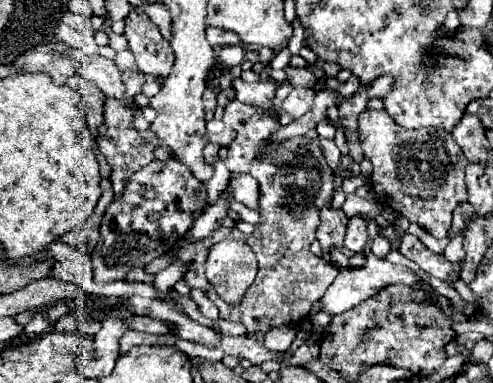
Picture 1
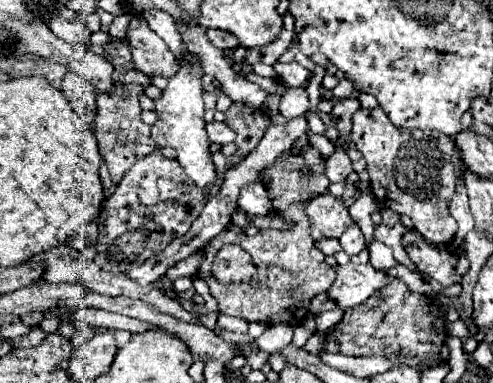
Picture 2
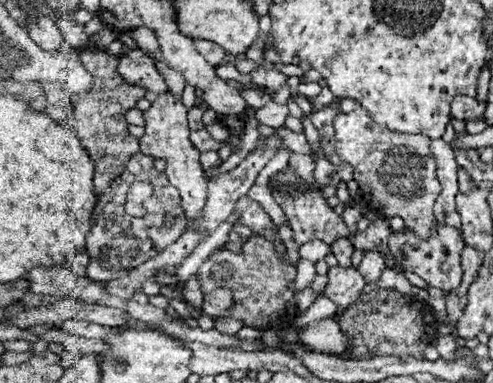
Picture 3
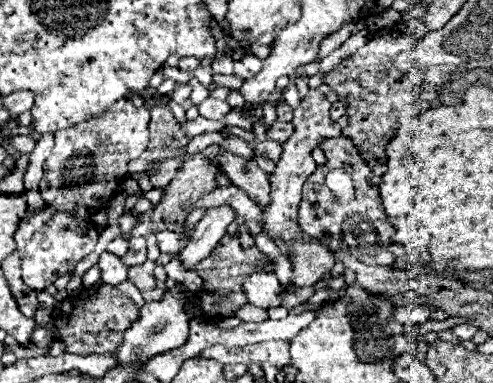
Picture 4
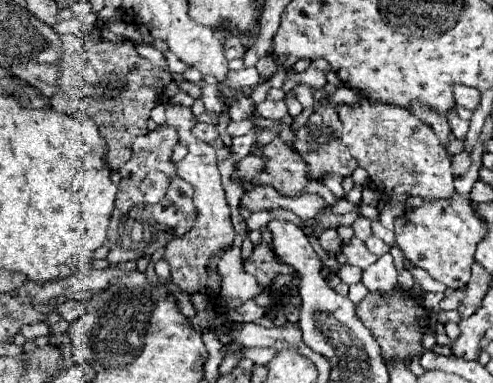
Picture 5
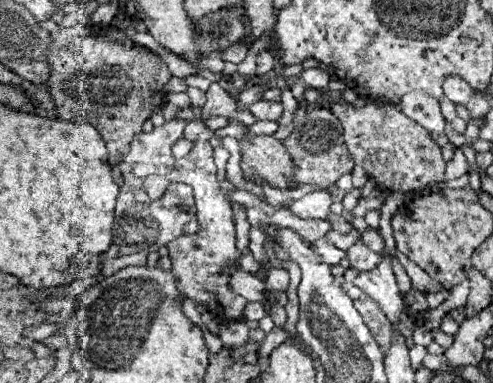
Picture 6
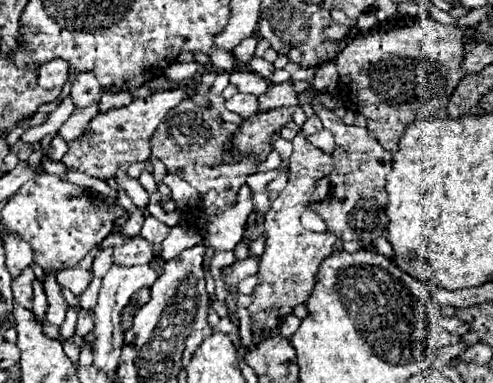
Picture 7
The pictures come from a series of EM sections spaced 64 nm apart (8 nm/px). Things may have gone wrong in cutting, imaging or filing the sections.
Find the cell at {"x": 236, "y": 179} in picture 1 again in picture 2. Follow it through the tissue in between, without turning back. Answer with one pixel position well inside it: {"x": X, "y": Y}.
{"x": 253, "y": 199}

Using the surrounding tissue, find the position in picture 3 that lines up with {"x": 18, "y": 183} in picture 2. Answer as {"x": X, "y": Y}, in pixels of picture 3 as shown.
{"x": 6, "y": 198}

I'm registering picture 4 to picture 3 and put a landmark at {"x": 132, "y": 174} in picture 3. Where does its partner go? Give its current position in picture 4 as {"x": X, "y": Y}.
{"x": 348, "y": 163}

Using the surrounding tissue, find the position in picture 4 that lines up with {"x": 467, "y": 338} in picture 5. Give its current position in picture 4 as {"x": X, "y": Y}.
{"x": 25, "y": 338}

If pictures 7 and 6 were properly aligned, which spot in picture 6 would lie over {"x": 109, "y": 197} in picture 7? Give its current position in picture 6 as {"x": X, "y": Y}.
{"x": 394, "y": 206}

